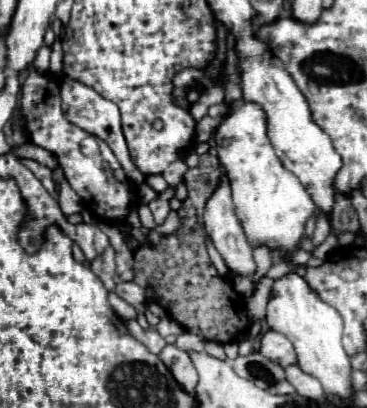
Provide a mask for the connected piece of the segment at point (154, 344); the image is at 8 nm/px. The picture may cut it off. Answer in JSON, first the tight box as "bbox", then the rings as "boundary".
{"bbox":[126,319,166,353],"boundary":[[[130,319],[130,321],[126,321],[126,325],[128,325],[128,331],[132,333],[132,337],[136,337],[140,343],[144,343],[152,353],[160,353],[162,351],[162,347],[166,345],[166,341],[160,337],[160,333],[158,331],[152,331],[152,329],[142,329],[140,325],[138,325],[138,321],[136,319]]]}

